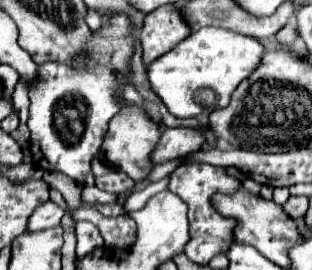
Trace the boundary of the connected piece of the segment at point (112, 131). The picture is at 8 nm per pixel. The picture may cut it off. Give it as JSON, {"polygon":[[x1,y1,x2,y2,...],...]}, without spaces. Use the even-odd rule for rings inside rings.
{"polygon":[[127,103,127,107,121,109,121,113,117,113,117,117,113,117,113,121,109,121,109,129,105,133,105,141,103,141,103,157,105,161,109,161,113,167,125,171,133,181,145,181,153,169,153,161,151,161,151,153,157,145,161,137,161,127,149,119,149,115,135,103]]}

